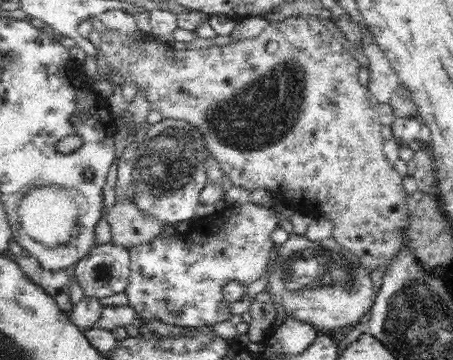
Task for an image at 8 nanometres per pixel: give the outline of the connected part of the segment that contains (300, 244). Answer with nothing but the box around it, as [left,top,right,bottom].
[268,228,377,332]

